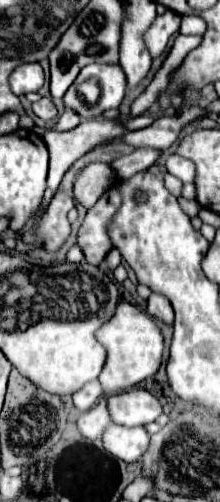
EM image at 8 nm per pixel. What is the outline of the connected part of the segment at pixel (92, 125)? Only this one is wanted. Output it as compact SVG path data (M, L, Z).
M93 118L83 120L77 128L57 132L47 130L43 134L45 146L49 150L49 176L47 186L55 192L59 188L59 182L63 174L69 170L69 166L89 152L93 146L101 142L109 142L123 134L123 122L119 120L107 120L107 118Z

